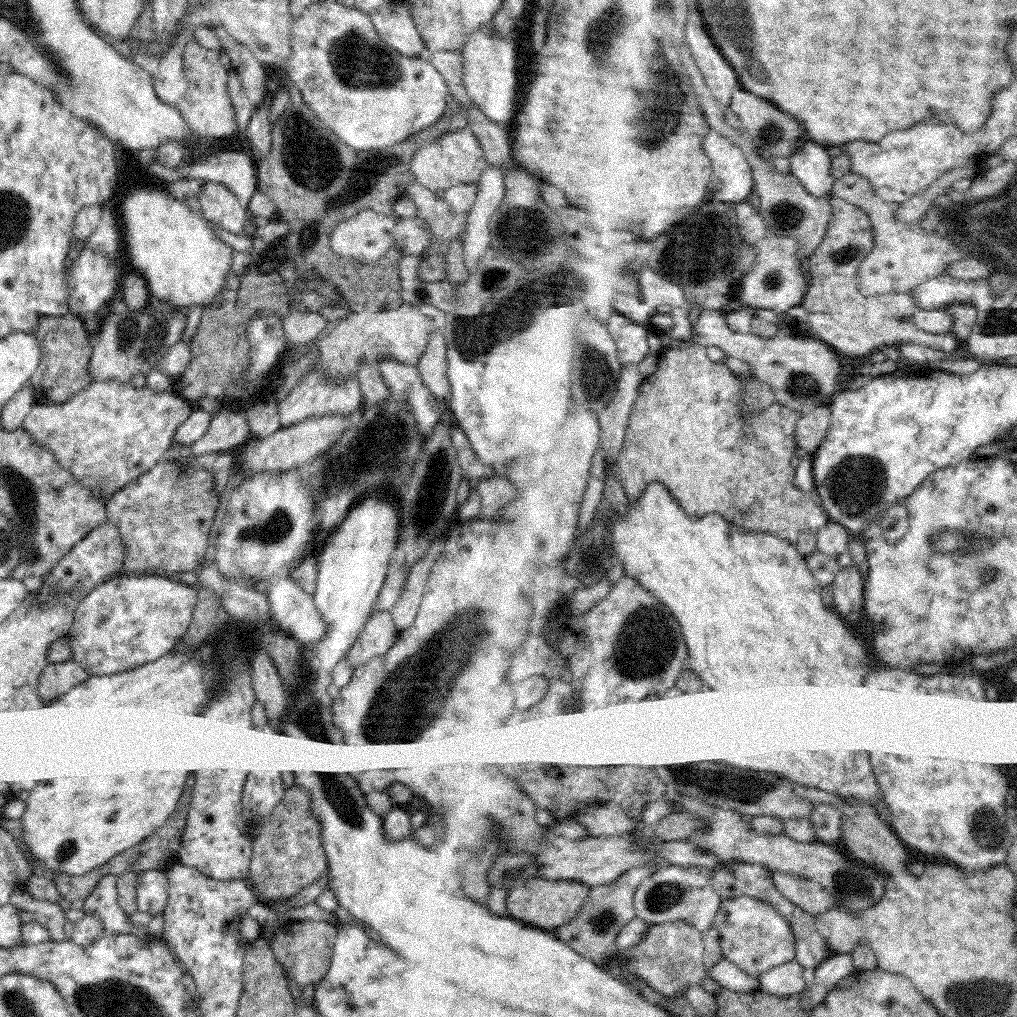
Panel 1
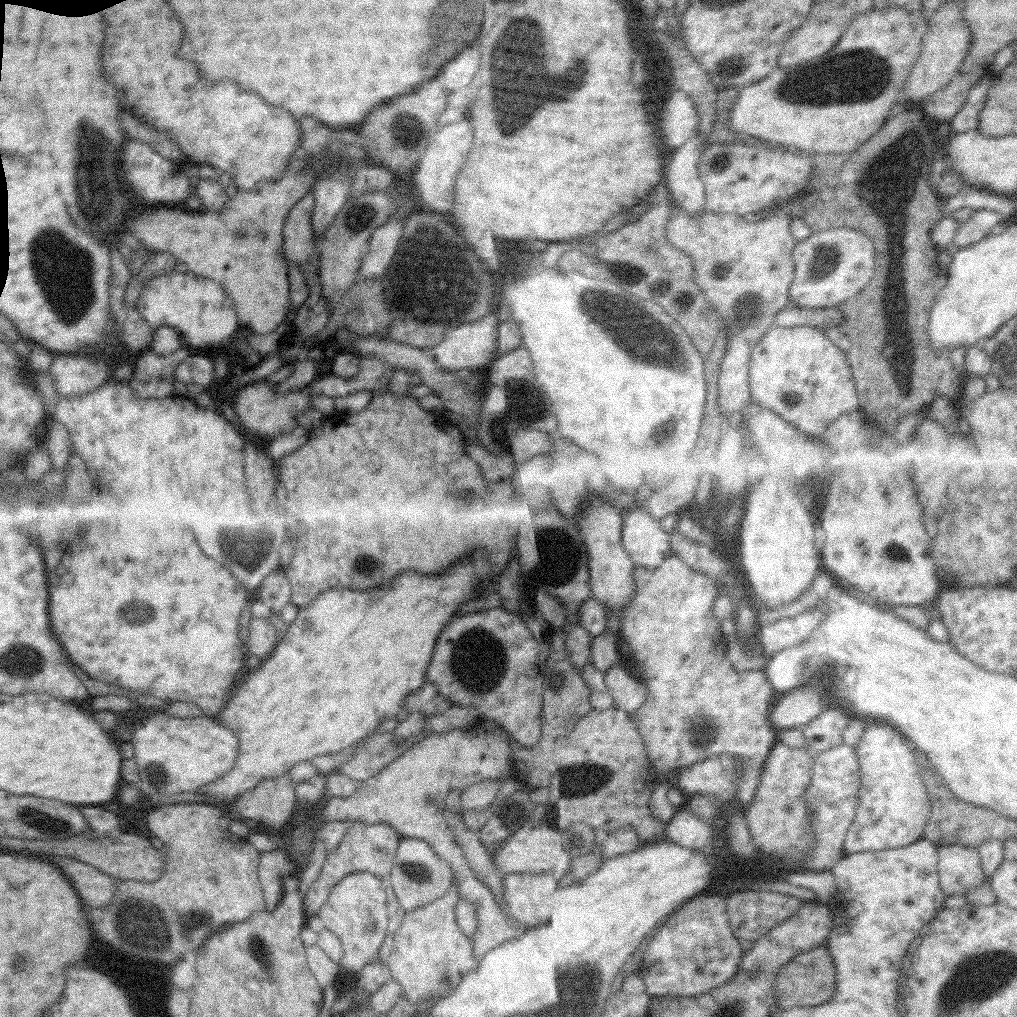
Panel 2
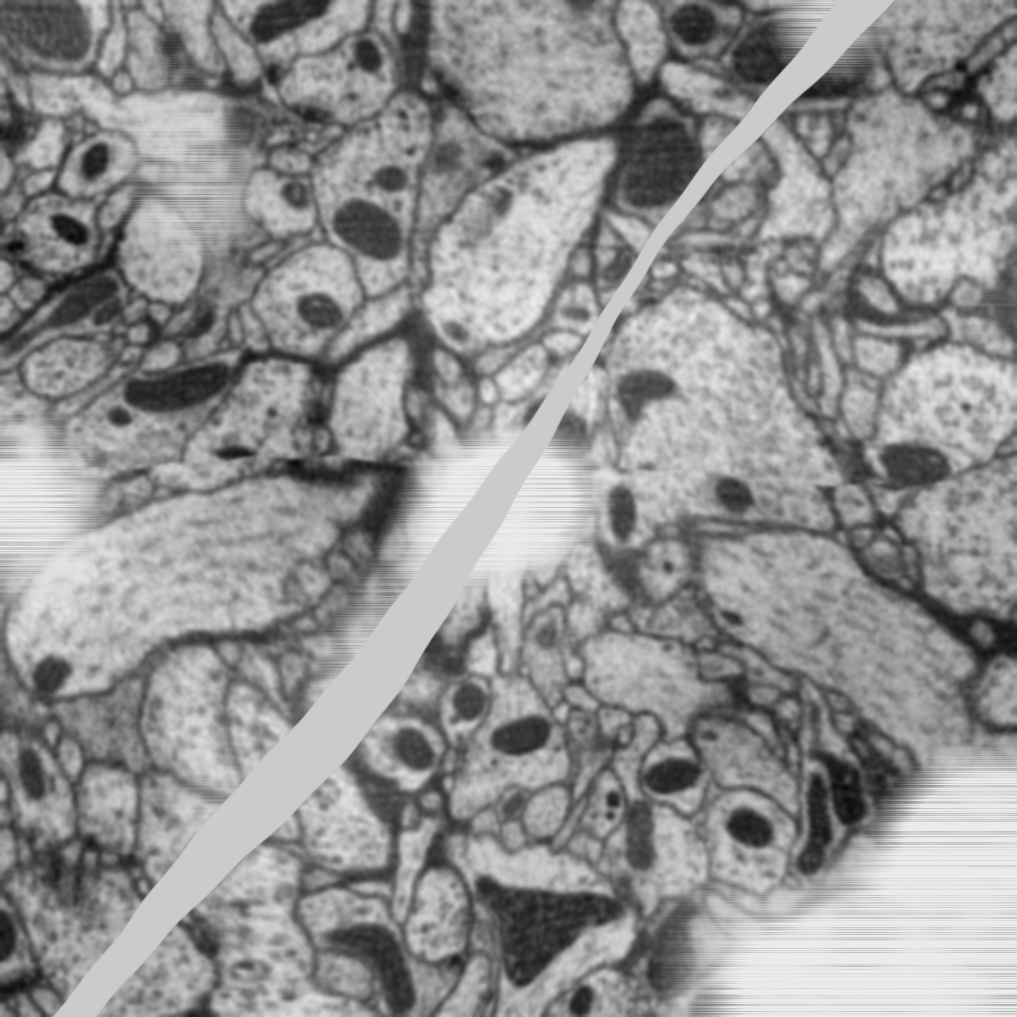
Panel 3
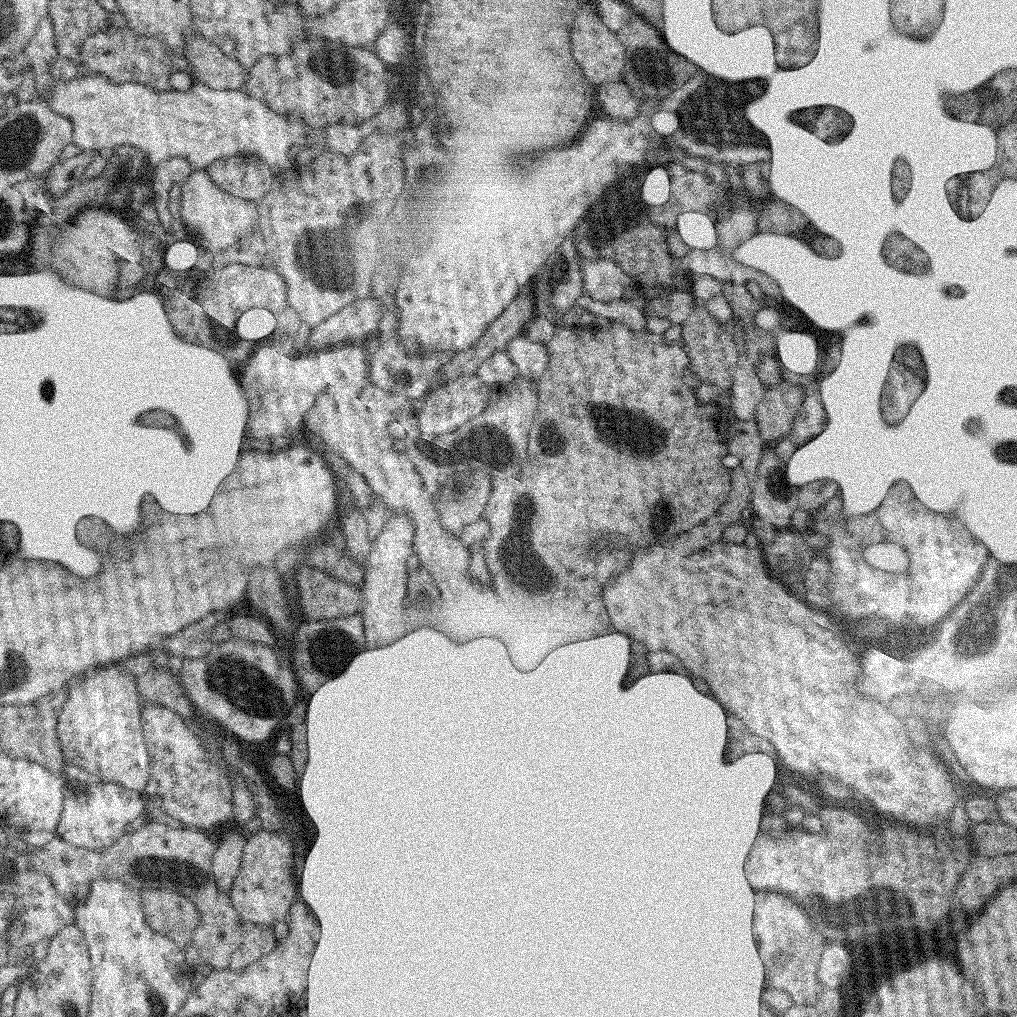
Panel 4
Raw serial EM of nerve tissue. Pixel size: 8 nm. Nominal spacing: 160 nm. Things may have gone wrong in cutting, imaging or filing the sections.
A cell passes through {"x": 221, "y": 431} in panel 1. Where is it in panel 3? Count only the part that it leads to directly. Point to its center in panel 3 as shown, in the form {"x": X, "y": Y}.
{"x": 160, "y": 356}

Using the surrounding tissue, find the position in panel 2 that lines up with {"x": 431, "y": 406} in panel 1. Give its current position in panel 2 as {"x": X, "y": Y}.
{"x": 719, "y": 445}

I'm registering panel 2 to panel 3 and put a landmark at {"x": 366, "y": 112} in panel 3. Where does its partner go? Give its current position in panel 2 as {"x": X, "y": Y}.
{"x": 730, "y": 209}

